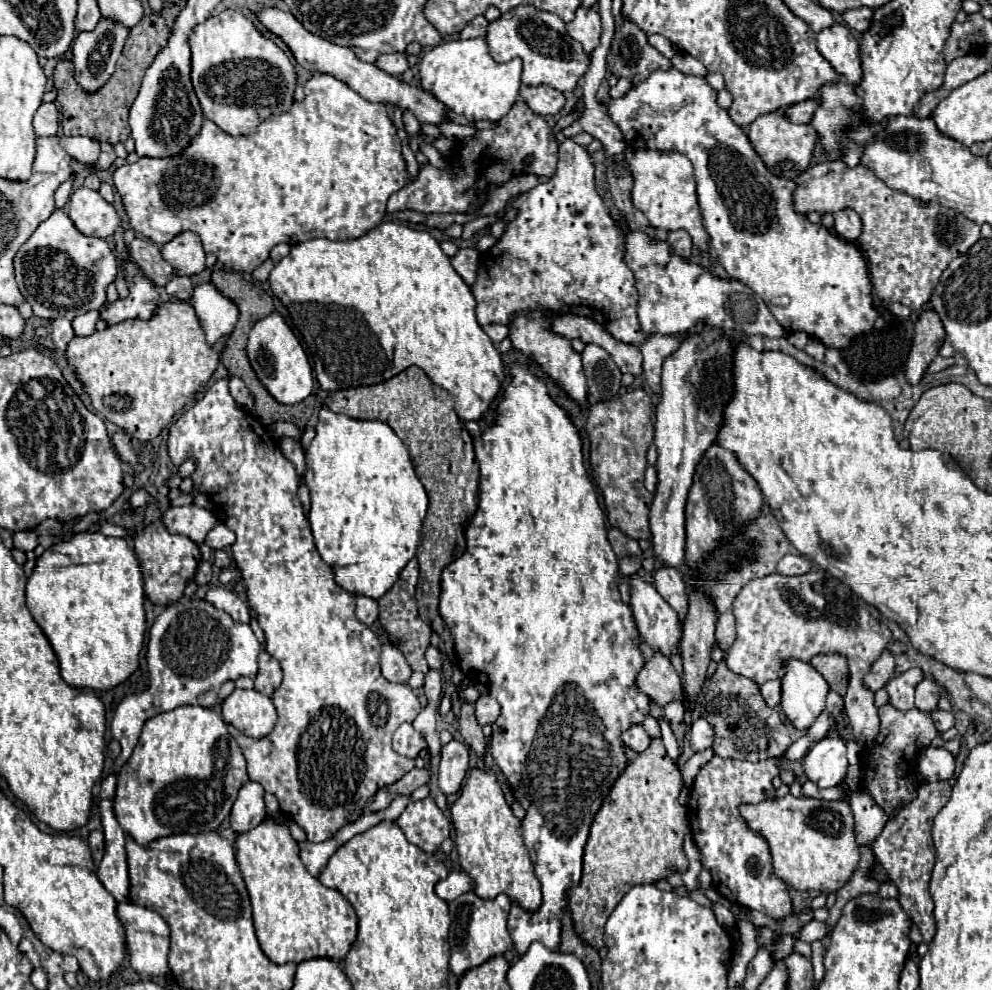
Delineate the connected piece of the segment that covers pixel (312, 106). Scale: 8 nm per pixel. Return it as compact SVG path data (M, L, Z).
M314 74L312 78L308 78L308 82L304 84L304 94L306 96L302 102L294 102L292 108L280 116L266 118L264 122L260 122L260 126L252 134L230 136L226 132L222 132L214 122L204 118L198 136L192 138L190 146L182 154L176 154L174 158L140 158L136 164L126 164L126 166L118 168L114 172L114 186L116 186L118 194L122 196L122 204L126 208L128 218L130 218L130 226L160 246L164 246L166 242L170 242L172 238L176 238L182 232L194 232L200 236L204 252L214 254L218 258L218 262L222 262L226 268L230 268L234 272L254 272L264 260L268 260L270 250L280 242L298 244L298 242L306 242L312 238L346 240L346 238L362 236L370 228L378 226L382 222L382 218L386 216L388 198L414 180L408 174L406 160L402 158L400 138L398 138L396 128L388 116L386 104L374 104L374 102L364 100L348 84L344 84L342 80L338 80L330 74Z

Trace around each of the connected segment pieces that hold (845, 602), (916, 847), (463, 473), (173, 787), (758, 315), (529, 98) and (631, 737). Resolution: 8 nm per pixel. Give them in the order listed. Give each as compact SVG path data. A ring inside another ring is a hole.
M810 570L800 576L770 574L764 578L756 578L740 590L740 594L736 596L736 600L732 604L732 612L736 616L736 640L730 646L730 650L726 652L726 664L732 672L746 676L760 686L768 680L782 678L782 662L786 658L798 658L798 660L808 662L814 654L836 652L836 654L846 656L848 666L850 666L850 688L844 696L846 716L852 726L854 740L860 746L872 746L872 742L880 730L880 720L878 720L878 708L874 706L874 692L870 692L862 686L862 678L864 678L866 670L870 670L872 662L888 646L890 630L878 620L872 622L872 616L864 608L862 608L862 616L860 616L858 610L854 610L854 604L852 604L850 596L846 594L846 586L840 580L836 580L834 576L830 576L824 570Z
M956 778L932 782L932 784L920 784L916 790L916 798L912 802L908 802L884 826L884 832L878 836L878 840L872 846L876 860L882 864L882 868L890 876L890 880L898 886L898 892L900 892L898 900L902 904L902 908L910 914L912 922L920 928L926 944L932 942L934 932L936 932L934 916L932 916L934 904L932 904L932 896L928 890L930 874L932 874L932 868L936 864L936 852L932 848L930 828L932 828L932 820L938 814L938 810L948 802L954 784L956 784Z
M410 366L382 384L332 392L328 394L326 406L332 412L358 420L380 418L398 434L398 438L408 440L414 470L418 478L422 478L430 498L428 514L422 524L422 542L416 552L420 564L418 594L420 604L434 610L434 590L440 590L440 574L450 562L464 554L464 530L478 506L478 462L472 454L472 438L454 412L450 394L436 388L424 370Z
M180 706L178 710L158 714L144 724L142 736L118 776L114 814L122 830L140 846L170 834L214 832L230 814L238 790L248 782L250 778L246 772L246 760L236 740L228 734L222 716L202 706Z
M630 232L626 236L624 258L636 276L636 288L640 294L638 320L646 336L688 334L698 322L710 322L710 326L724 332L736 330L768 338L786 336L786 330L776 322L762 298L758 298L748 286L738 280L716 278L704 268L674 256L666 242L654 242L642 232Z
M524 86L520 90L520 100L524 100L528 104L530 110L534 110L536 114L558 114L562 110L562 106L566 104L566 98L562 92L558 92L552 86Z
M632 726L632 728L624 730L620 736L622 736L622 742L624 742L628 748L632 748L634 752L642 752L642 750L646 750L648 744L650 744L650 736L642 730L642 726Z

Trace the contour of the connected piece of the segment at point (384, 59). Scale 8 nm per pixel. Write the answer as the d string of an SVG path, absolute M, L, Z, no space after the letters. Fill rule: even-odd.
M396 52L396 54L382 54L376 62L376 66L392 76L400 76L402 72L408 70L408 60L406 60L406 54L402 52Z

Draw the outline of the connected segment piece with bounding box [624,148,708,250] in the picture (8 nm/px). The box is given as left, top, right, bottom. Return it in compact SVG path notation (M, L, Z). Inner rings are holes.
M630 150L624 152L632 178L632 202L638 210L646 214L654 228L662 230L686 230L692 236L692 244L698 250L708 250L708 234L702 226L702 214L696 200L696 182L692 174L692 164L686 156L678 152L658 152L658 150Z

